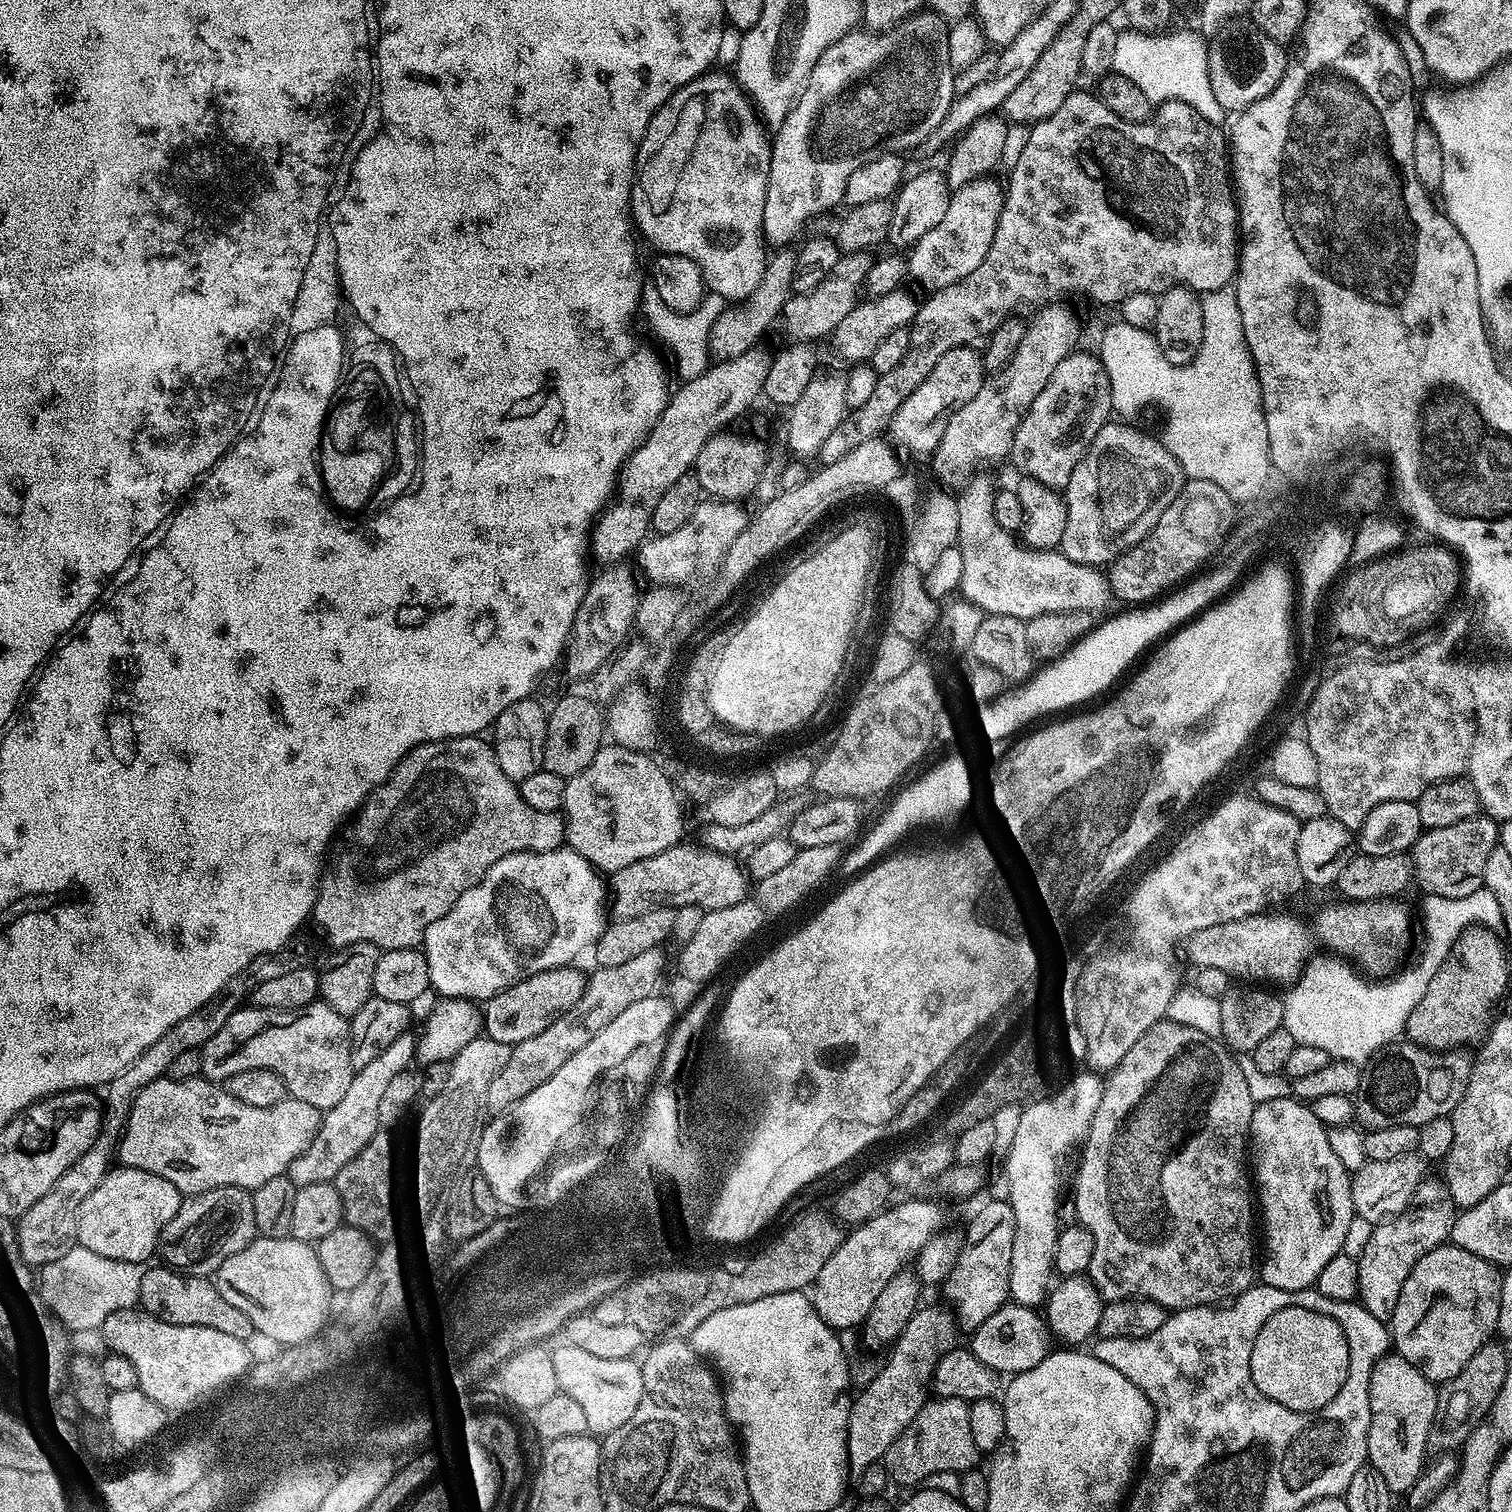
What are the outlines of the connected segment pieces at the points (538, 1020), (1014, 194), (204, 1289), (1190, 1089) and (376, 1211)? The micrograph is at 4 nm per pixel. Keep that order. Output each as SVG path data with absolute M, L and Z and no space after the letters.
M565 966L546 970L494 994L486 1001L482 1008L482 1032L494 1042L502 1042L506 1045L514 1045L518 1042L526 1042L526 1038L534 1038L534 1034L542 1034L554 1018L558 1018L578 998L582 998L585 973L580 973L576 966Z
M1074 90L1070 93L1066 102L1062 102L1062 106L1058 106L1058 110L1054 110L1054 114L1050 114L1050 118L1031 125L1030 139L1027 140L1026 147L1022 149L1018 162L1010 169L1009 176L1012 177L1009 178L1008 184L1006 180L1004 205L1000 211L998 226L994 230L994 242L990 242L990 250L986 250L986 258L982 258L978 270L966 274L966 278L962 278L942 290L931 293L927 297L928 301L925 304L923 301L917 307L916 316L910 325L912 347L908 349L906 358L898 366L894 366L894 370L877 375L874 395L871 396L870 402L866 402L866 406L855 409L850 418L845 418L838 426L838 430L834 430L834 434L830 434L830 438L819 451L819 455L824 456L822 458L824 464L838 462L838 458L846 458L846 454L850 454L852 450L862 446L862 442L875 440L882 433L891 429L894 414L898 414L898 406L902 406L902 402L906 402L906 398L910 398L910 394L914 394L914 390L918 390L918 386L922 386L922 382L926 382L926 374L930 374L930 370L934 370L934 366L938 363L938 358L942 358L942 354L946 354L951 348L975 345L977 343L975 340L983 341L991 336L994 329L1003 320L1013 314L1025 314L1024 312L1028 311L1031 313L1033 310L1045 308L1048 304L1068 298L1064 296L1089 296L1096 304L1120 304L1123 300L1138 295L1139 292L1163 294L1170 291L1171 288L1190 288L1197 294L1203 294L1217 292L1219 288L1227 288L1233 283L1238 267L1238 201L1234 191L1234 177L1230 171L1230 144L1225 133L1223 136L1217 125L1202 118L1202 114L1198 114L1198 110L1194 110L1186 102L1165 100L1155 109L1155 119L1164 120L1163 128L1162 125L1156 124L1157 122L1142 124L1126 122L1122 118L1118 118L1118 114L1114 114L1114 110L1107 108L1099 95L1092 93L1091 96L1088 92L1080 91Z
M167 1266L160 1268L145 1267L142 1286L140 1287L141 1309L151 1315L177 1324L178 1326L210 1326L210 1330L222 1330L222 1334L234 1334L245 1337L253 1329L252 1323L238 1310L238 1306L230 1306L222 1294L218 1294L215 1283L207 1276L189 1276L177 1272Z
M1165 1018L1146 1030L1146 1034L1130 1046L1130 1052L1107 1077L1109 1080L1106 1080L1102 1102L1079 1153L1075 1216L1079 1224L1094 1236L1094 1258L1090 1258L1087 1275L1105 1301L1140 1297L1158 1302L1165 1310L1206 1308L1223 1305L1257 1283L1258 1244L1252 1241L1252 1227L1258 1224L1258 1208L1254 1203L1254 1180L1250 1175L1250 1133L1257 1101L1252 1100L1248 1076L1243 1066L1232 1057L1231 1051L1233 1049L1223 1039Z
M388 1130L376 1132L374 1138L338 1170L334 1181L343 1223L372 1242L383 1242L397 1231L396 1216L392 1213L392 1195L396 1192L396 1144L392 1135Z

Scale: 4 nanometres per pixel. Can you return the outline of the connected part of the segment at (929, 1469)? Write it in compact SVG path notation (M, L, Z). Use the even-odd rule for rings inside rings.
M929 1398L925 1400L922 1410L918 1410L918 1414L914 1418L914 1422L910 1422L910 1426L906 1426L906 1430L898 1437L890 1446L890 1450L884 1455L883 1465L888 1470L888 1475L890 1477L891 1483L895 1484L916 1484L912 1486L920 1486L925 1483L926 1480L930 1478L932 1474L939 1474L942 1471L952 1471L959 1474L969 1472L970 1469L977 1467L978 1464L978 1453L976 1447L974 1446L974 1437L970 1434L970 1410L968 1409L969 1401L959 1400L958 1398L946 1398L941 1400L939 1398Z

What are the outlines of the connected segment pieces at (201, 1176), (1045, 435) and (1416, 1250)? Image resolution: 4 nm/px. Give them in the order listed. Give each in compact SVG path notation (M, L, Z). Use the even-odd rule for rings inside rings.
M161 1078L147 1084L132 1099L128 1124L120 1133L119 1163L125 1168L146 1170L158 1174L158 1178L166 1178L166 1182L174 1182L185 1197L222 1186L251 1190L262 1186L262 1182L270 1182L270 1178L287 1173L290 1162L314 1142L321 1115L321 1109L310 1106L310 1102L286 1098L274 1106L246 1106L246 1102L238 1102L238 1098L211 1080Z
M1083 350L1071 352L1050 374L1050 382L1038 393L1038 398L1022 418L1014 434L1011 463L1021 468L1024 476L1034 478L1057 490L1068 487L1074 466L1082 462L1087 454L1094 434L1109 423L1112 411L1112 391L1106 366L1102 366L1099 355Z
M1428 1178L1412 1195L1412 1202L1406 1211L1373 1227L1370 1242L1366 1242L1366 1250L1362 1250L1356 1265L1358 1302L1370 1310L1374 1318L1391 1321L1394 1306L1398 1306L1398 1294L1402 1294L1402 1282L1410 1278L1410 1270L1418 1266L1419 1260L1449 1239L1457 1215L1456 1203L1450 1198L1445 1184L1439 1179Z

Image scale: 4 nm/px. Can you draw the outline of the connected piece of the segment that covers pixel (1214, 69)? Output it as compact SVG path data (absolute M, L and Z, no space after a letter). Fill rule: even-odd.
M1237 18L1231 24L1225 24L1217 36L1211 37L1208 44L1208 73L1210 74L1210 87L1214 90L1214 98L1218 98L1218 106L1222 106L1225 113L1239 114L1249 108L1254 102L1266 98L1282 82L1282 74L1288 68L1290 59L1285 45L1274 42L1270 34L1266 34L1257 24L1248 18Z

